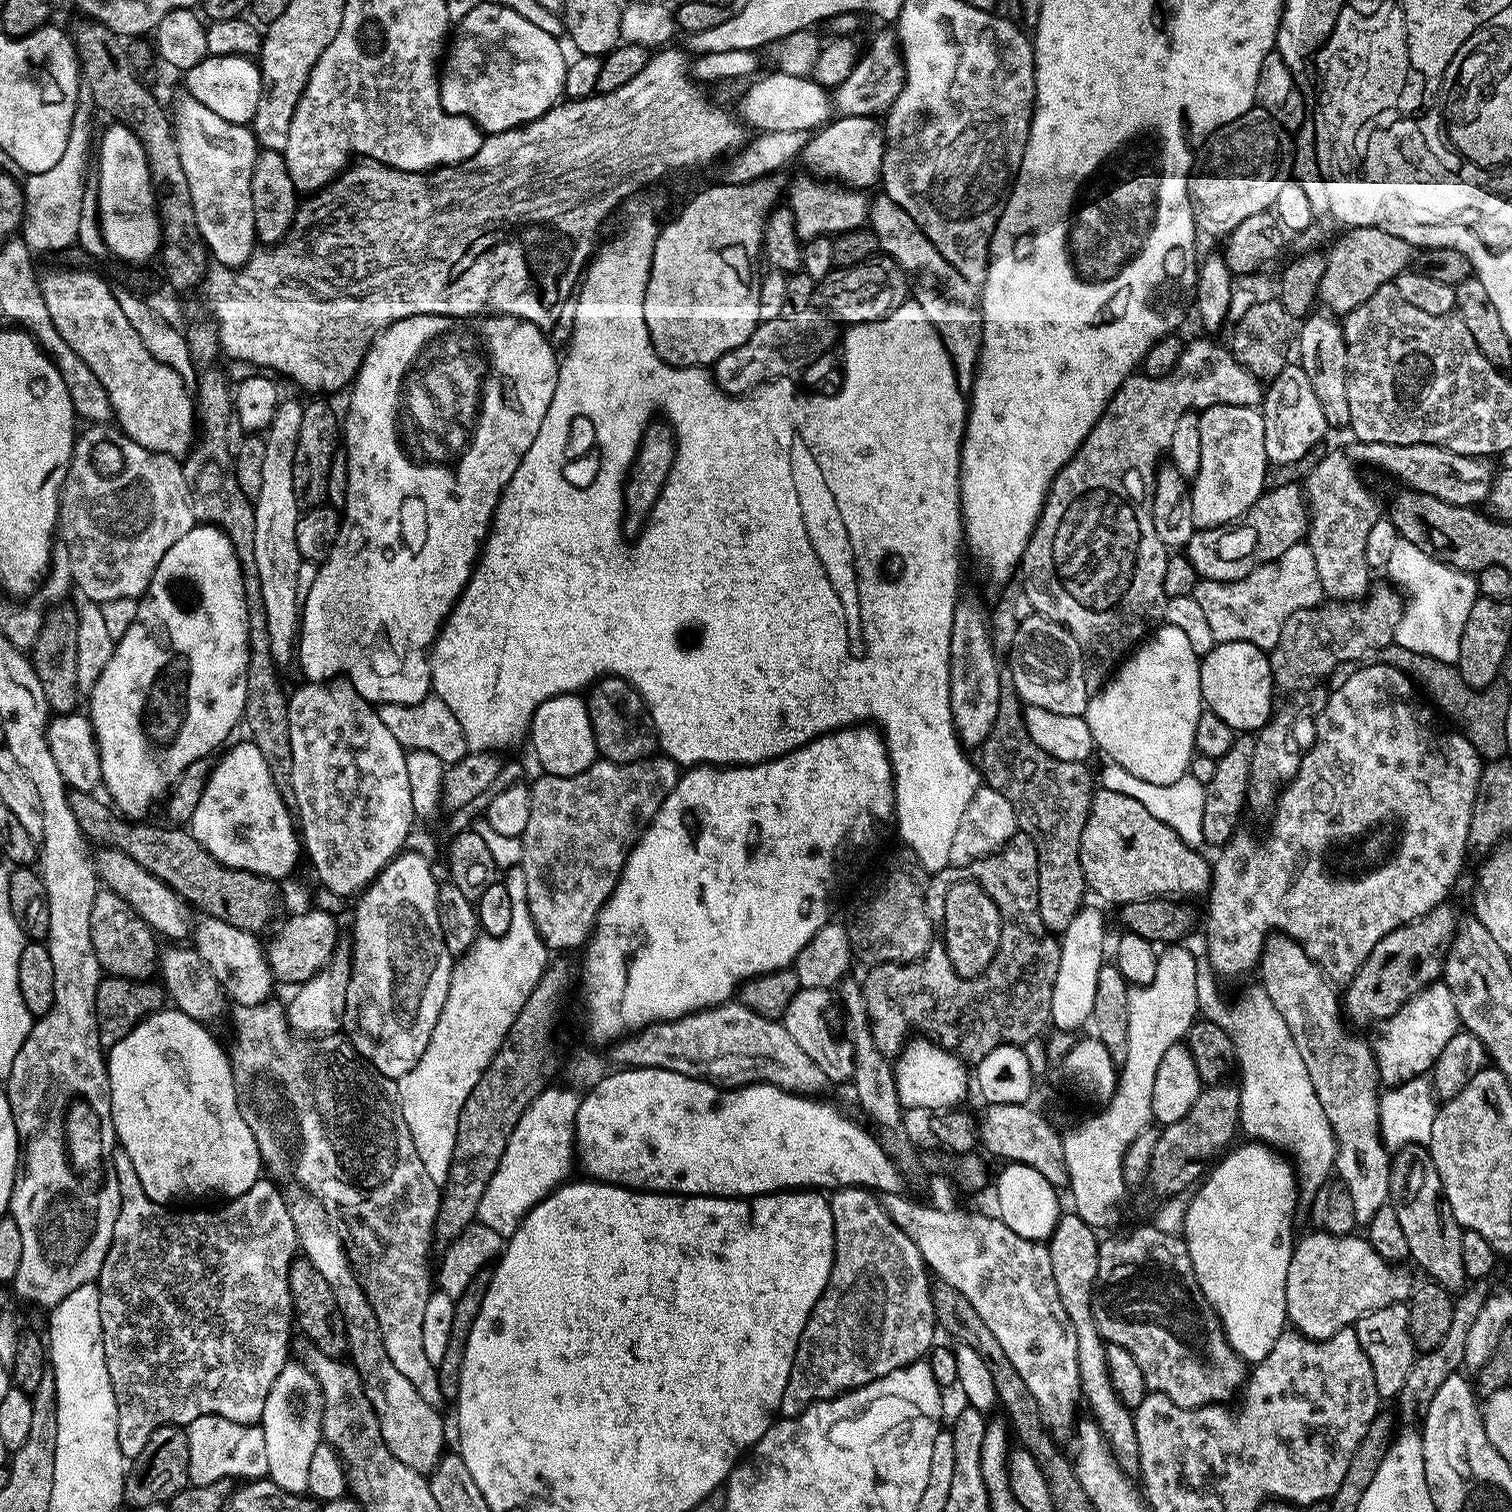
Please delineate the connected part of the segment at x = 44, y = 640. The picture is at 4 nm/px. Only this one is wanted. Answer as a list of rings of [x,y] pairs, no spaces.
[[[61,603],[55,610],[49,611],[46,623],[42,626],[40,636],[30,649],[32,668],[42,682],[42,694],[46,694],[49,709],[56,714],[72,714],[77,711],[76,703],[81,703],[82,693],[78,684],[78,624],[77,609]]]

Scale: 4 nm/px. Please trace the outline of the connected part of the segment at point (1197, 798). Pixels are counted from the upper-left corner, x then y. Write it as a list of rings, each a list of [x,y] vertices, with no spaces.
[[[1111,762],[1105,763],[1105,768],[1098,776],[1101,787],[1112,790],[1118,794],[1125,794],[1126,797],[1135,798],[1145,806],[1146,810],[1153,814],[1157,820],[1165,822],[1171,829],[1174,829],[1179,837],[1191,848],[1201,849],[1204,843],[1202,834],[1203,807],[1205,806],[1206,786],[1191,774],[1183,776],[1174,783],[1166,786],[1158,786],[1156,783],[1145,782],[1130,774],[1128,770]]]

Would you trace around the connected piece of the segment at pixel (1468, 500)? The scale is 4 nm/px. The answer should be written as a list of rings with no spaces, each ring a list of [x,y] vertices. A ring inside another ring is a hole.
[[[1356,442],[1353,445],[1353,448],[1348,452],[1349,457],[1344,452],[1332,452],[1329,456],[1322,457],[1313,466],[1312,473],[1308,476],[1308,484],[1306,483],[1309,514],[1306,543],[1314,554],[1314,564],[1318,566],[1318,576],[1322,582],[1325,597],[1332,602],[1363,601],[1373,583],[1373,573],[1366,562],[1366,537],[1370,535],[1370,529],[1374,526],[1374,522],[1382,519],[1382,508],[1376,505],[1371,490],[1364,485],[1363,478],[1356,473],[1352,460],[1373,464],[1374,467],[1381,468],[1382,471],[1389,472],[1392,476],[1397,476],[1401,480],[1399,482],[1401,485],[1422,494],[1430,494],[1434,498],[1442,498],[1442,502],[1450,502],[1451,504],[1483,505],[1488,499],[1494,479],[1494,468],[1488,465],[1491,463],[1487,459],[1479,456],[1463,456],[1457,452],[1439,448],[1437,444],[1366,444]]]

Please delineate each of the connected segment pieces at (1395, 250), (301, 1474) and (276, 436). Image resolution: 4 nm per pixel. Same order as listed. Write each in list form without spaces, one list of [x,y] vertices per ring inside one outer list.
[[[1369,226],[1366,228],[1348,228],[1345,236],[1340,237],[1332,246],[1330,252],[1325,255],[1326,271],[1322,274],[1322,281],[1319,282],[1319,294],[1317,299],[1319,303],[1327,309],[1329,313],[1336,316],[1345,316],[1354,311],[1362,302],[1370,298],[1371,294],[1383,285],[1395,281],[1398,274],[1407,271],[1413,263],[1416,248],[1406,238],[1398,238],[1395,231],[1387,232],[1384,228]]]
[[[286,1363],[278,1378],[274,1378],[274,1386],[270,1386],[270,1394],[266,1394],[266,1404],[262,1406],[262,1414],[258,1419],[264,1432],[267,1479],[293,1494],[307,1493],[306,1477],[310,1471],[310,1457],[314,1454],[314,1446],[322,1443],[320,1423],[324,1413],[322,1390],[312,1369],[300,1364]]]
[[[285,399],[276,407],[274,418],[269,422],[263,437],[266,454],[262,458],[262,487],[254,498],[254,562],[258,562],[258,582],[264,580],[264,576],[302,576],[298,542],[294,542],[294,526],[298,526],[302,511],[302,505],[294,494],[294,454],[301,437],[303,413],[303,403],[295,404]]]

